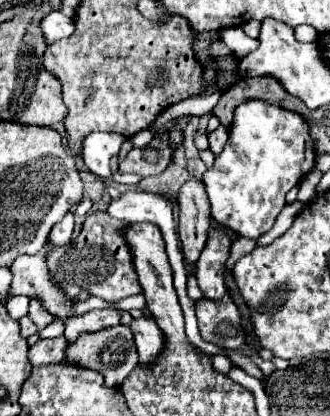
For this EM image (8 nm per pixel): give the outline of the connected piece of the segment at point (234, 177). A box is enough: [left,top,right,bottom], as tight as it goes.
[204,98,314,238]

